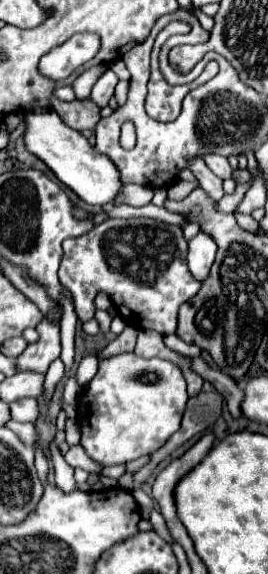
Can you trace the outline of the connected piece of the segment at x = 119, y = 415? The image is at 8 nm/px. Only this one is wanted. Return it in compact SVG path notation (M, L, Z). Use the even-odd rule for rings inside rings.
M135 354L101 360L99 372L79 400L79 422L83 420L81 446L103 466L127 464L153 454L179 430L187 398L185 378L173 362L161 358L145 360Z

